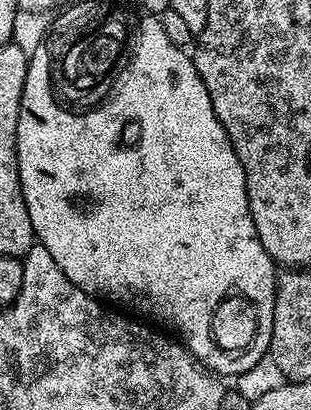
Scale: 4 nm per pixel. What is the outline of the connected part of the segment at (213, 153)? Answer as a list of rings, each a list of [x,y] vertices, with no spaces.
[[[148,16],[141,18],[144,19],[138,22],[134,30],[130,64],[124,69],[124,77],[115,87],[114,93],[98,112],[88,112],[86,116],[72,118],[72,114],[60,114],[60,110],[52,106],[52,98],[48,98],[44,90],[30,90],[25,86],[22,88],[16,125],[16,159],[22,196],[30,212],[30,224],[35,241],[44,246],[46,252],[50,252],[50,256],[54,256],[54,264],[62,268],[66,280],[70,280],[78,288],[82,288],[82,292],[92,295],[97,300],[103,300],[108,304],[119,302],[125,306],[122,307],[125,311],[141,319],[151,320],[153,323],[161,322],[156,323],[161,327],[169,326],[164,328],[178,336],[179,341],[188,347],[188,351],[201,366],[217,376],[225,376],[224,374],[235,376],[246,372],[246,368],[258,364],[258,360],[267,355],[267,343],[274,324],[278,266],[258,240],[258,232],[254,228],[254,220],[248,207],[244,169],[230,144],[226,128],[222,128],[214,112],[214,104],[210,104],[206,84],[202,84],[198,76],[195,61],[184,62],[185,51],[170,44],[170,36],[166,36],[166,28],[162,28],[158,20]]]

